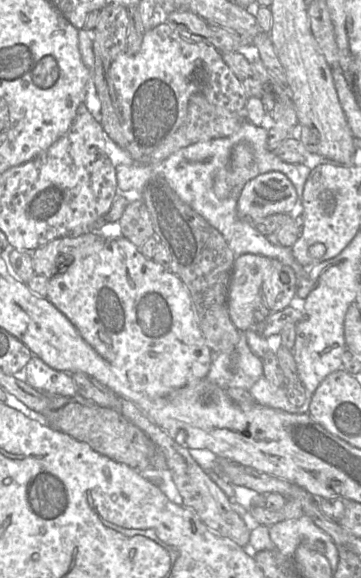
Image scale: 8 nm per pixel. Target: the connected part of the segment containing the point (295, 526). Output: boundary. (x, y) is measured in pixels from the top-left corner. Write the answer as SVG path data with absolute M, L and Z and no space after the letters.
M305 514L299 518L284 519L269 526L269 536L275 544L275 549L291 558L300 543L311 550L315 550L314 542L317 540L326 544L325 532Z

